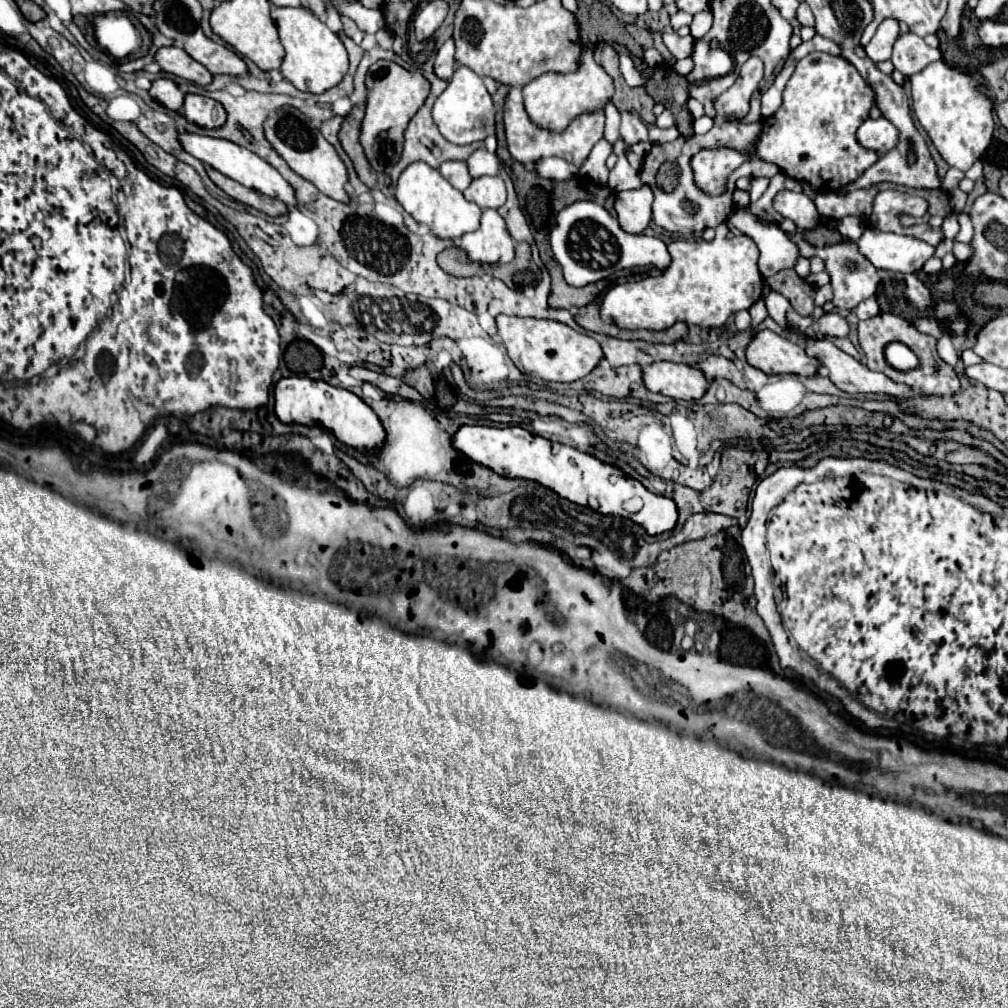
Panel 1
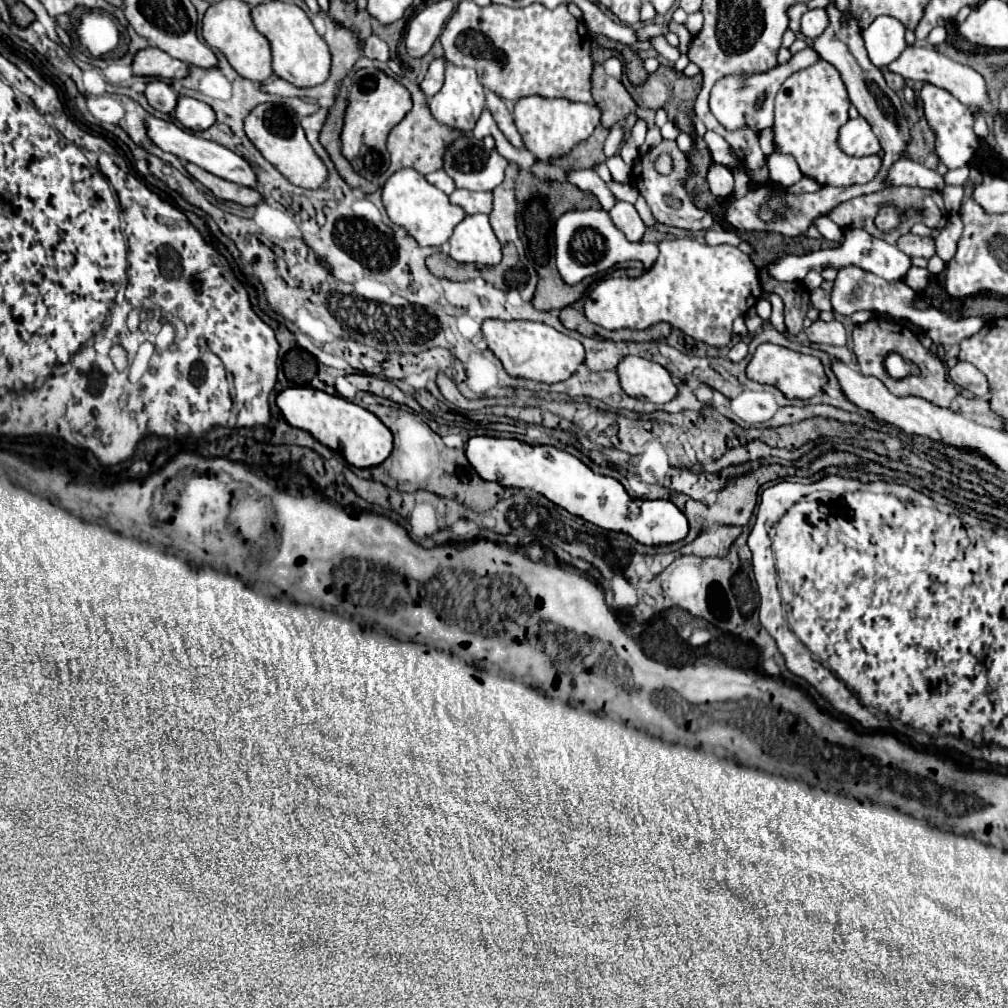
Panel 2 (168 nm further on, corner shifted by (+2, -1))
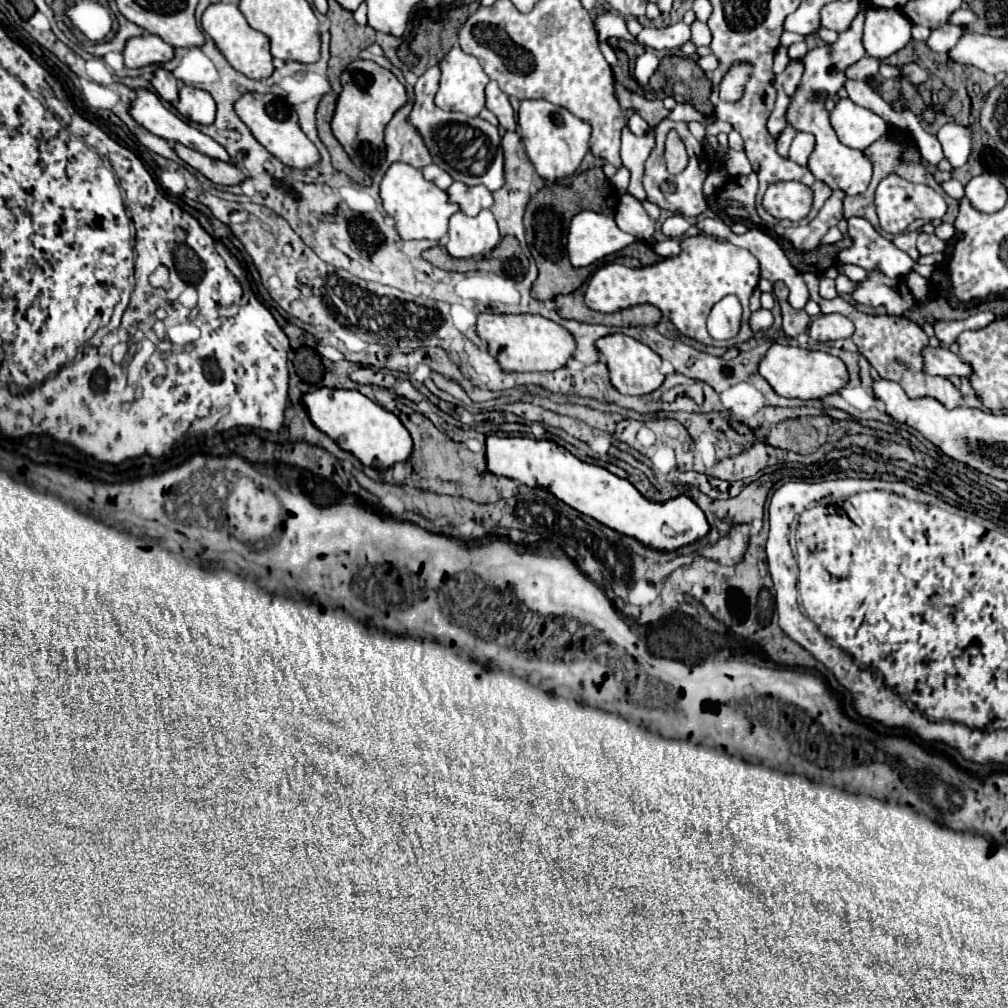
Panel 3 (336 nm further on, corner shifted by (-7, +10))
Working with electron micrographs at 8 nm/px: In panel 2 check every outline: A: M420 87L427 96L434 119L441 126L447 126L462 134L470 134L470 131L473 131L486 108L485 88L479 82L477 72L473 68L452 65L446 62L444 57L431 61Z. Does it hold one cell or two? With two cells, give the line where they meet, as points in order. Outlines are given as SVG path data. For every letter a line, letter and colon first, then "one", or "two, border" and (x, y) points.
A: two, border (448, 63), (445, 66), (442, 87), (428, 99)

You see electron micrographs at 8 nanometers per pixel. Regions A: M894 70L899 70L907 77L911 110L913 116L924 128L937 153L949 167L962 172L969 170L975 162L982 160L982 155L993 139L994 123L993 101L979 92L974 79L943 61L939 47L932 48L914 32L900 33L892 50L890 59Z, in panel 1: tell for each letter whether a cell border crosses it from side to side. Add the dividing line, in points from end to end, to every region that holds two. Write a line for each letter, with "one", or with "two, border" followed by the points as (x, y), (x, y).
A: two, border (942, 60), (929, 63), (908, 79)

